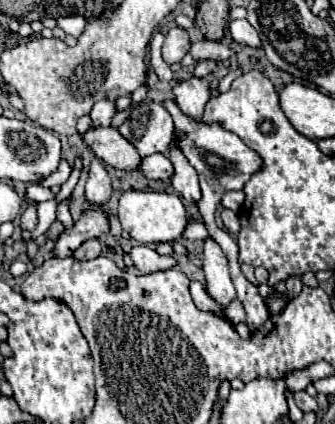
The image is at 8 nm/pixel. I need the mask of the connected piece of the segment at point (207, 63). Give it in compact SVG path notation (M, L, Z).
M202 60L202 62L196 64L192 76L196 76L196 78L206 78L214 68L216 68L216 62L214 62L214 60Z

